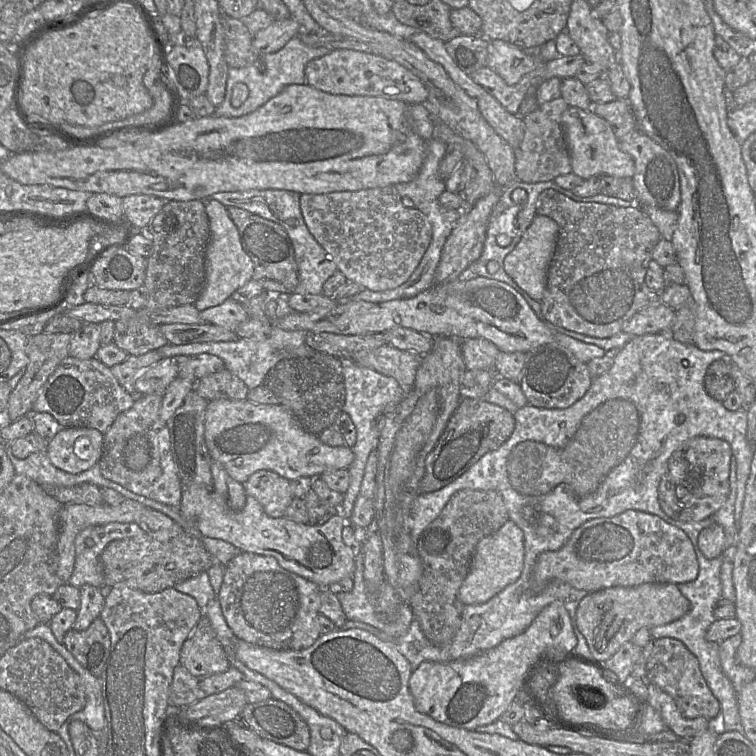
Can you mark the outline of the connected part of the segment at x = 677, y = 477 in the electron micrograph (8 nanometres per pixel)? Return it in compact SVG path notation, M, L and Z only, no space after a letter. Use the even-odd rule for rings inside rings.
M696 436L670 457L658 486L658 500L670 518L698 522L715 514L726 502L729 488L731 445L720 438Z

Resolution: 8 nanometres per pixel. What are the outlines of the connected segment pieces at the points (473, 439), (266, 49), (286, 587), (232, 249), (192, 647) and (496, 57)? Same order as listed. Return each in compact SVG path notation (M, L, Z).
M461 399L437 444L425 459L420 493L438 491L462 476L482 456L502 446L515 428L514 415L485 399Z
M292 17L274 20L267 28L258 31L252 40L257 55L262 56L280 50L301 32L301 25Z
M242 551L226 564L216 598L228 626L239 640L275 650L303 650L321 636L317 617L322 589L284 569L272 556Z
M214 199L205 200L211 237L205 254L206 283L196 302L198 311L222 304L240 287L252 279L254 265L244 251L238 229L230 218L227 207Z
M205 615L184 642L180 664L195 676L225 672L231 666L225 650Z
M489 40L486 67L499 74L508 85L514 85L538 67L539 57L524 53L519 47L504 40Z

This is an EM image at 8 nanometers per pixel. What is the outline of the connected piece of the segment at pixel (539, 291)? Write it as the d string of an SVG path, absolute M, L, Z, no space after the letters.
M536 215L514 250L504 260L506 273L531 298L541 301L547 284L548 269L554 255L558 237L558 225L550 217Z

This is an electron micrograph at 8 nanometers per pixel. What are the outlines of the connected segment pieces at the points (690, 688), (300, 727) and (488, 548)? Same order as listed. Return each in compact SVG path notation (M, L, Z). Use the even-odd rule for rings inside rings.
M653 639L645 679L668 693L686 718L704 717L713 720L720 713L720 703L708 687L697 658L677 639Z
M270 698L248 703L237 721L262 739L306 751L310 744L310 730L299 714L284 702Z
M506 521L496 532L484 537L476 546L475 554L460 589L459 598L464 605L488 601L507 585L515 582L524 566L524 534L512 521Z

